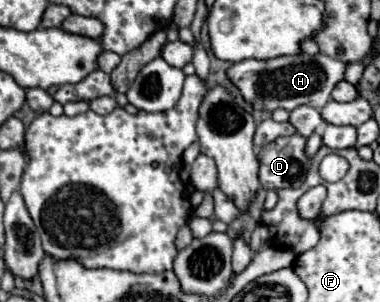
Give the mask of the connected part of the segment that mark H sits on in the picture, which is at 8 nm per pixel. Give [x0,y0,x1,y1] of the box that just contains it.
[229,54,345,110]

